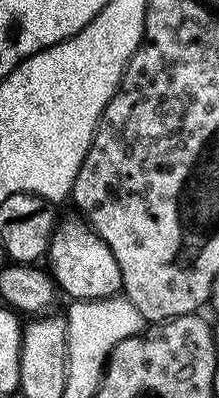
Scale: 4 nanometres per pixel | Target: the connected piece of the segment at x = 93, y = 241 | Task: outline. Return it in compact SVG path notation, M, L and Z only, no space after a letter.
M80 216L62 217L53 230L53 239L47 255L47 269L53 276L62 295L70 294L70 299L90 302L96 298L111 298L122 293L119 264L107 248L107 244Z

